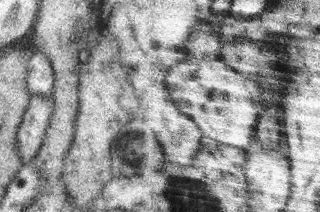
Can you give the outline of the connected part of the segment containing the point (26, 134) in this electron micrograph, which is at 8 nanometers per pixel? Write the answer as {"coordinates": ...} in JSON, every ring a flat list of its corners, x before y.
{"coordinates":[[31,96,23,122,17,131,19,157,22,158,23,165,29,164,40,151,53,111,52,96]]}

